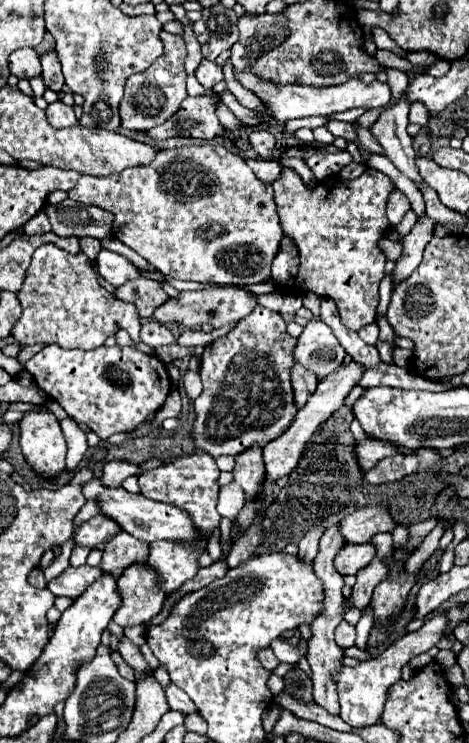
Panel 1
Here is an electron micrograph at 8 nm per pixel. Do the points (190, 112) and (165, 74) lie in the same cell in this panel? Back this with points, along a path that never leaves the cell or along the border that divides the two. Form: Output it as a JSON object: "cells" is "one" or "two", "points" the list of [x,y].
{"cells":"two","points":[[145,132],[153,127],[164,125],[168,118],[171,118],[178,112],[182,102],[189,95]]}

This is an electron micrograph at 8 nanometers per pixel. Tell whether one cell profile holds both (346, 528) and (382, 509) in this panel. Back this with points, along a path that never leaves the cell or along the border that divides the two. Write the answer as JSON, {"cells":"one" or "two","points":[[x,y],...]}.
{"cells":"one","points":[[358,521]]}

